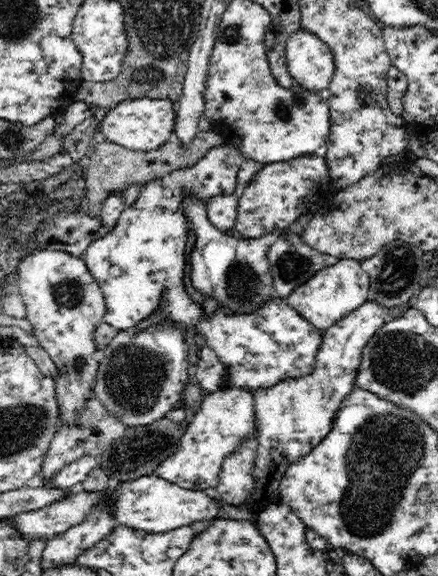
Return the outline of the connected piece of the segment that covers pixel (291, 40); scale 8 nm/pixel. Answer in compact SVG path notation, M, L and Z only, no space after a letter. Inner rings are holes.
M306 26L295 28L286 40L290 73L307 88L327 91L336 64L330 44Z

